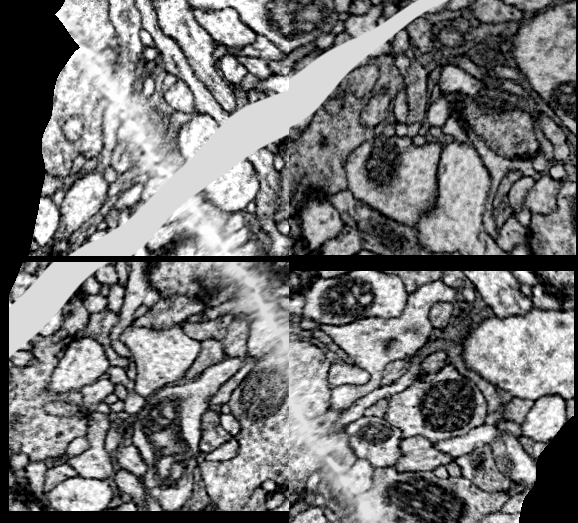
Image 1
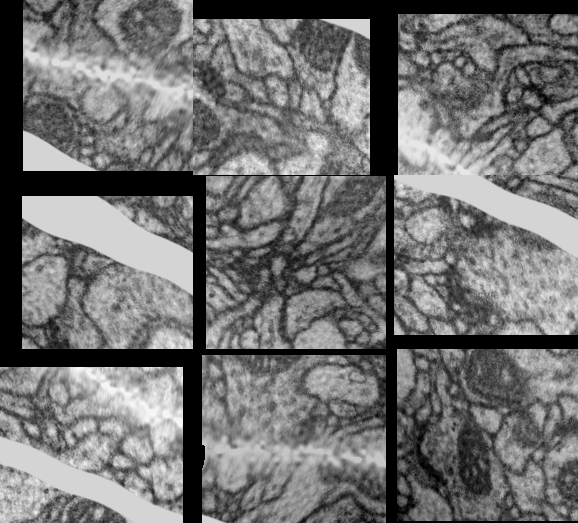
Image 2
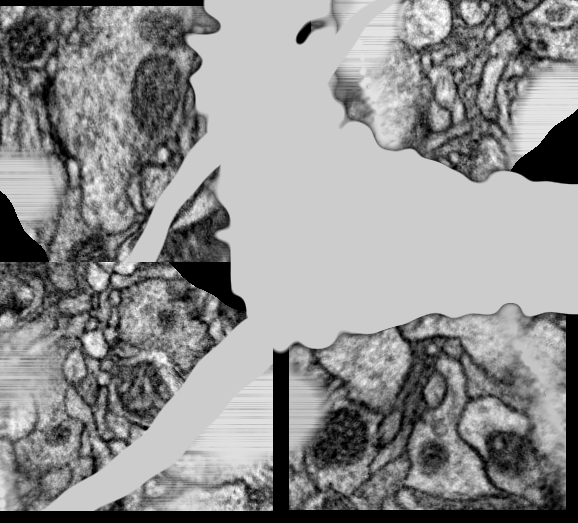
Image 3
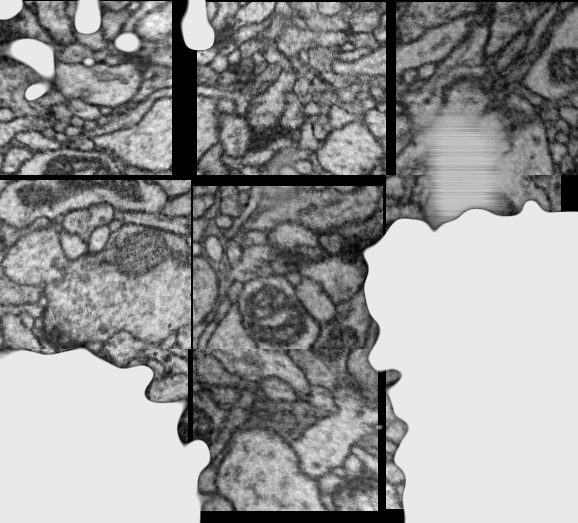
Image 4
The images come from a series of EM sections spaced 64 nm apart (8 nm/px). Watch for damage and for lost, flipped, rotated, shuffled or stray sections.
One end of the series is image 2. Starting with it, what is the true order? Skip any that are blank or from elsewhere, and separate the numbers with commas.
2, 4, 1, 3

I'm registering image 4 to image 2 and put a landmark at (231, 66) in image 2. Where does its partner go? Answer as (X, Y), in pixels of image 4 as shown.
(222, 373)

